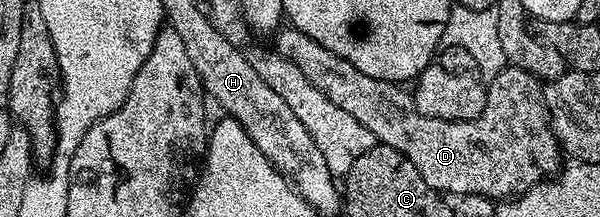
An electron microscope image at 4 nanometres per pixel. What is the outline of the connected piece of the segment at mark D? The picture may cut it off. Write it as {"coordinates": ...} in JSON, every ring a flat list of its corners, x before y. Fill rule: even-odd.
{"coordinates":[[294,26,281,28,274,39,275,52,296,64,308,81,326,98,331,99,332,103,336,103,340,111,348,111,348,114,362,123,372,133,375,142,400,151,400,155,404,155,412,163,412,167,420,171,424,183,428,183,428,187,443,195,478,193,481,197,491,199,513,199,527,189,535,188,543,179,553,178,559,172,558,160,563,160,564,154,558,147,558,140,546,114,546,104,542,98,543,82,528,75,528,71,520,67,507,64,495,77,489,78,486,85,486,106,474,121,442,121,439,117,429,117,420,112,413,96,407,90,405,93,401,84,372,79,372,75,356,71,356,67,352,67,348,59,333,55,332,51]]}

